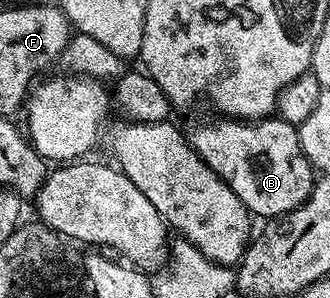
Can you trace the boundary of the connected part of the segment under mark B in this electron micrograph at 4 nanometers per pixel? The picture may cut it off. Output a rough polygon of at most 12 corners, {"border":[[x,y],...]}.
{"border":[[216,117],[192,147],[253,216],[310,197],[314,168],[279,117]]}

